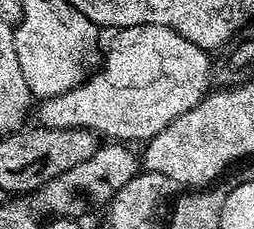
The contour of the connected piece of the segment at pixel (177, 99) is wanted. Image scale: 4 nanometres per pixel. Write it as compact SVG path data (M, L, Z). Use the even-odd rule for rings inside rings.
M164 25L124 27L115 35L118 36L106 55L106 64L102 71L95 75L93 72L81 85L72 88L68 93L57 95L55 99L47 99L39 106L42 108L38 111L37 122L41 126L56 129L85 127L87 131L95 132L110 141L149 141L156 133L172 125L176 117L188 113L188 109L206 98L211 90L210 85L212 86L212 60L206 56L209 55L207 48L196 46L188 41L188 37Z

